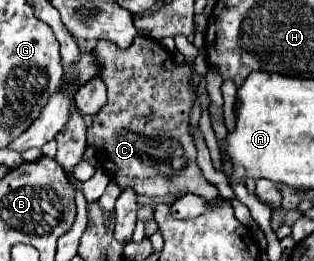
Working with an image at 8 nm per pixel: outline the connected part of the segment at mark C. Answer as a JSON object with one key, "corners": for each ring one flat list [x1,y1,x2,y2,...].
{"corners":[[136,37,128,49,120,49,110,41,98,41,94,53,102,57,102,81,108,89,108,103,92,117,92,127,88,129,90,145,96,147,96,157,108,175,116,179,116,183,126,189,126,185,134,185,138,195,156,197,156,195,172,195,182,197,186,193,198,195,206,201,216,199,220,193,216,185,208,183,196,163,196,147,192,143,190,127,190,111,194,101,194,89,190,87,190,67,176,65,174,55,162,47,158,41,150,41,150,37]]}

